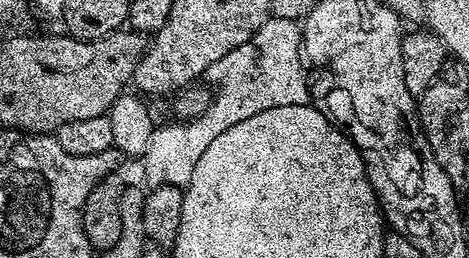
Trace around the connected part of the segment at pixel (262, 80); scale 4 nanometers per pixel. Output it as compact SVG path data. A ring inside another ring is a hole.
M270 16L260 30L248 38L248 42L224 54L220 62L212 62L205 79L218 87L207 108L203 107L197 116L189 117L187 124L159 123L155 127L140 160L151 185L171 184L174 188L185 189L196 162L200 162L200 154L204 154L208 145L218 135L224 134L224 130L236 126L236 122L244 122L244 118L264 114L264 110L273 110L276 106L304 106L311 103L310 80L304 67L302 24L296 20Z

